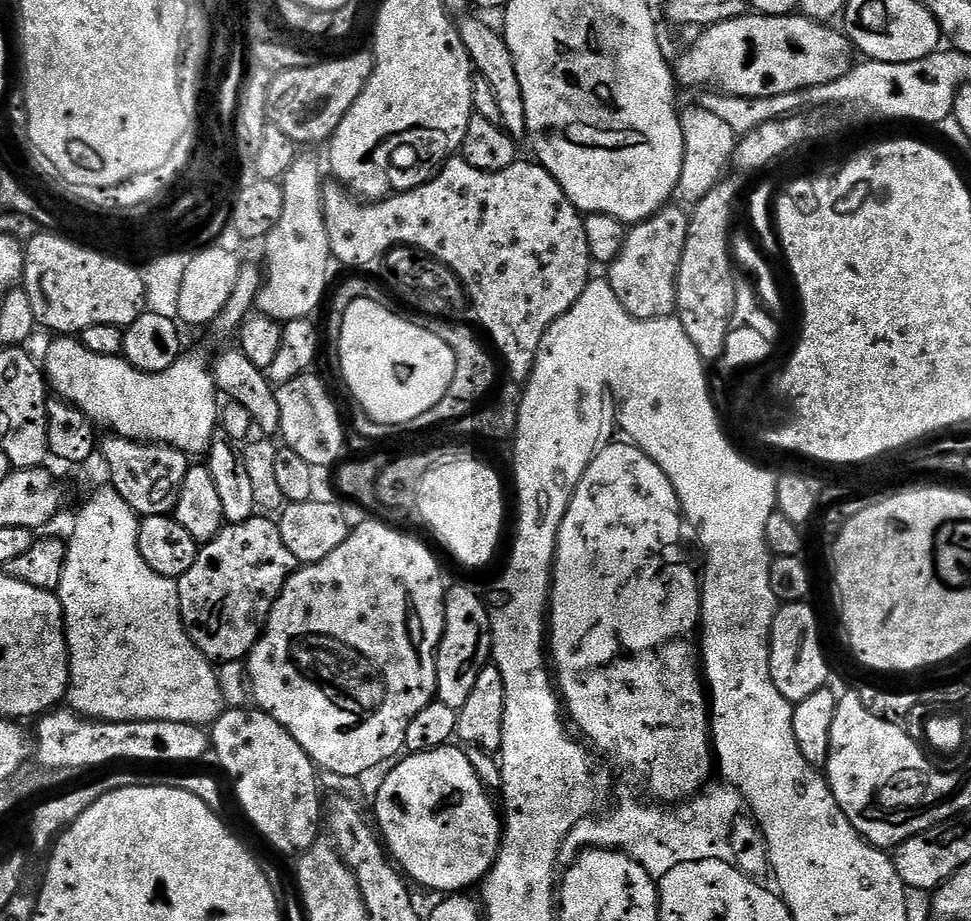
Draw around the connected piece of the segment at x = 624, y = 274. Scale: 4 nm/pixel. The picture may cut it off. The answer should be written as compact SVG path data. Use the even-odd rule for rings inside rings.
M665 206L649 220L631 225L622 254L606 268L606 279L618 294L618 302L636 320L666 318L676 311L676 275L686 250L689 213L683 207L672 207Z

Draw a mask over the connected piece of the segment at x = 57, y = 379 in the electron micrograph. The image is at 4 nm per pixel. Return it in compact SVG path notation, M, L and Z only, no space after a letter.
M56 338L48 348L44 360L42 356L42 371L50 385L51 391L59 399L67 400L76 405L78 410L86 414L86 418L96 425L97 429L109 428L109 433L126 440L138 440L154 444L169 444L188 453L189 457L207 453L218 432L221 401L216 401L218 389L216 379L212 376L209 361L204 361L198 353L182 354L170 366L170 370L161 372L143 372L125 360L123 355L103 356L86 350L86 346L76 338Z

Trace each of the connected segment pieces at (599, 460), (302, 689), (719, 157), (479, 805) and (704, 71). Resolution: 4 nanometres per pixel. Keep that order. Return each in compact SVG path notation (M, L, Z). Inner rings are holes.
M631 442L624 444L608 444L599 449L588 468L582 474L574 494L570 498L570 506L560 523L558 538L556 539L556 554L552 562L552 587L548 593L548 614L546 617L546 648L550 653L550 668L554 673L554 683L557 693L562 701L563 711L567 719L572 719L571 727L581 732L597 753L605 752L616 764L621 764L623 771L635 777L643 777L649 782L649 787L657 795L675 799L684 795L684 792L692 791L704 772L713 769L714 754L710 739L710 700L706 695L706 684L702 679L702 668L698 663L698 633L700 631L700 585L698 572L688 568L684 561L684 552L680 549L680 539L684 536L685 517L680 510L678 494L662 474L662 466L654 462ZM592 556L609 556L620 569L617 572L608 573L600 568L597 572L591 572Z
M368 518L372 520L364 520L360 525L353 527L349 531L346 542L342 542L342 546L338 546L338 550L334 550L334 554L330 554L327 558L322 558L322 562L314 562L297 567L292 573L292 577L286 582L286 586L282 590L282 594L274 602L274 606L268 615L268 623L264 625L264 632L260 635L260 640L252 651L246 657L246 679L250 685L250 696L254 701L255 707L261 708L266 714L270 714L288 733L294 738L294 742L298 742L298 746L302 746L302 750L306 750L306 754L311 758L317 769L324 772L333 772L334 774L342 774L343 776L363 777L363 772L372 772L379 766L383 760L392 762L397 759L405 751L404 743L406 742L406 726L410 726L414 714L418 714L418 710L422 710L422 706L432 703L436 694L436 648L440 644L440 639L444 633L444 593L446 591L446 583L444 584L444 576L440 573L440 564L436 561L436 556L423 544L420 540L415 540L412 536L407 536L404 532L399 532L396 528L391 528L388 524L376 520L380 518Z
M693 104L692 107L681 111L680 125L683 128L684 160L677 193L683 205L694 206L723 177L722 172L735 155L738 137L722 118L698 104Z
M445 746L429 752L413 752L389 768L392 769L388 777L376 792L374 820L391 859L399 865L403 875L409 881L417 880L424 888L442 892L440 894L460 894L471 884L479 885L491 872L500 852L502 816L497 805L496 808L492 805L490 792L470 766L465 749Z
M749 14L711 24L697 35L696 44L685 50L684 57L675 61L674 76L683 87L704 88L709 84L709 89L746 98L770 98L817 88L842 78L854 63L851 40L834 29L803 14Z

